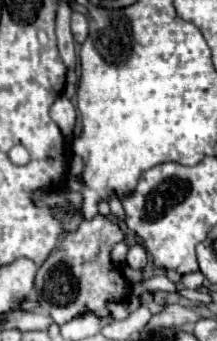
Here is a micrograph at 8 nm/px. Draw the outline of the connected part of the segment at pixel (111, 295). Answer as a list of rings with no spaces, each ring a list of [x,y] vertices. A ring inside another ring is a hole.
[[[98,215],[92,221],[82,221],[76,233],[68,233],[64,243],[42,263],[42,267],[38,269],[38,275],[36,275],[36,295],[38,295],[36,299],[40,301],[42,311],[52,315],[52,319],[58,325],[64,325],[72,317],[82,315],[86,311],[92,311],[96,315],[108,315],[106,305],[110,301],[122,301],[124,295],[130,291],[122,271],[110,261],[110,249],[118,241],[124,241],[124,239],[126,239],[126,235],[120,229],[120,225],[114,219],[108,219],[108,217],[102,217],[102,215]]]

